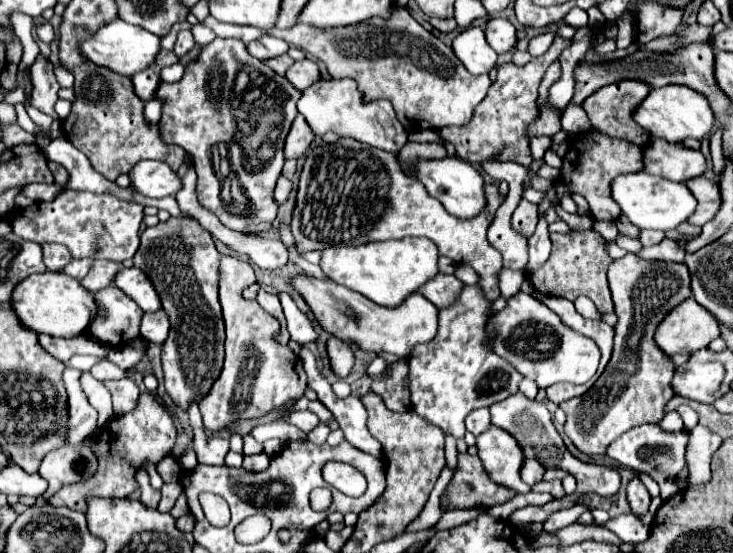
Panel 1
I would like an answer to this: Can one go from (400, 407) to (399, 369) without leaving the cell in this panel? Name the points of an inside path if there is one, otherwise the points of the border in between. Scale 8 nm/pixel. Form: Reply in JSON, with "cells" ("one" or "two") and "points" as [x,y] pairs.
{"cells":"one","points":[[398,390]]}

